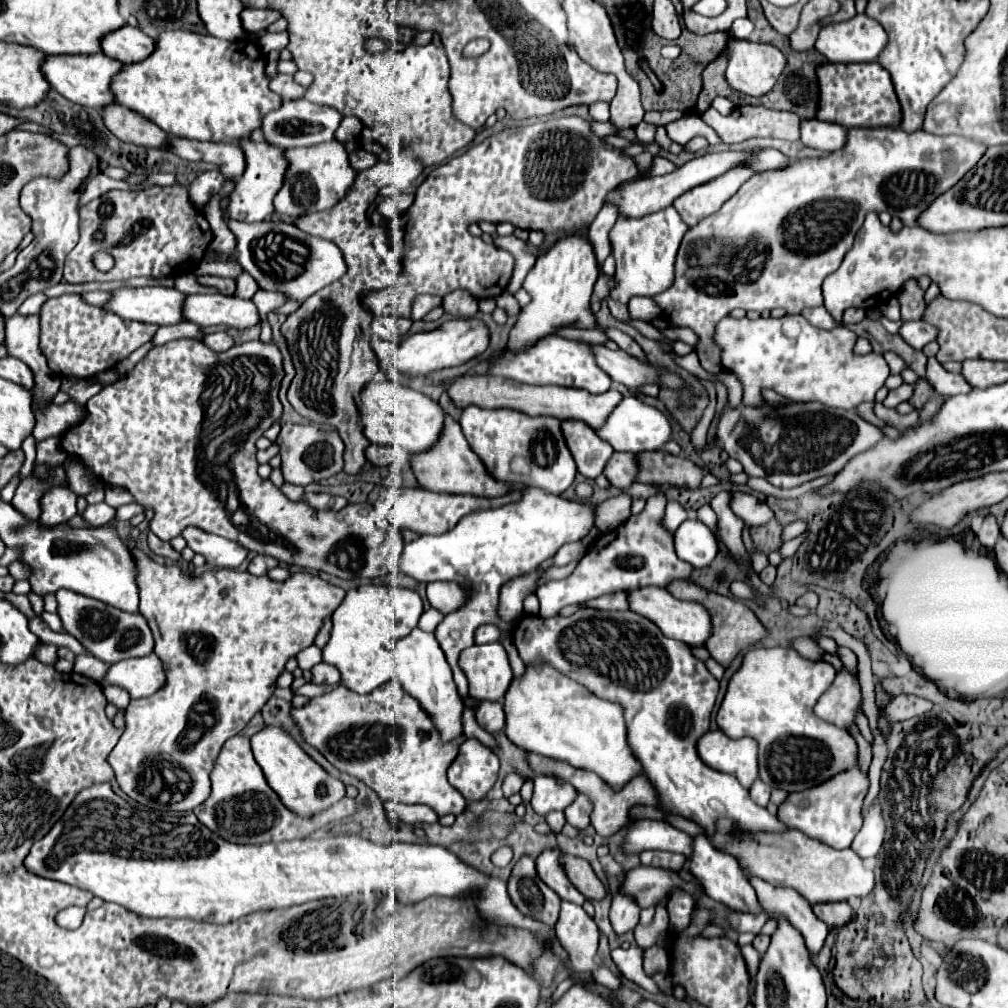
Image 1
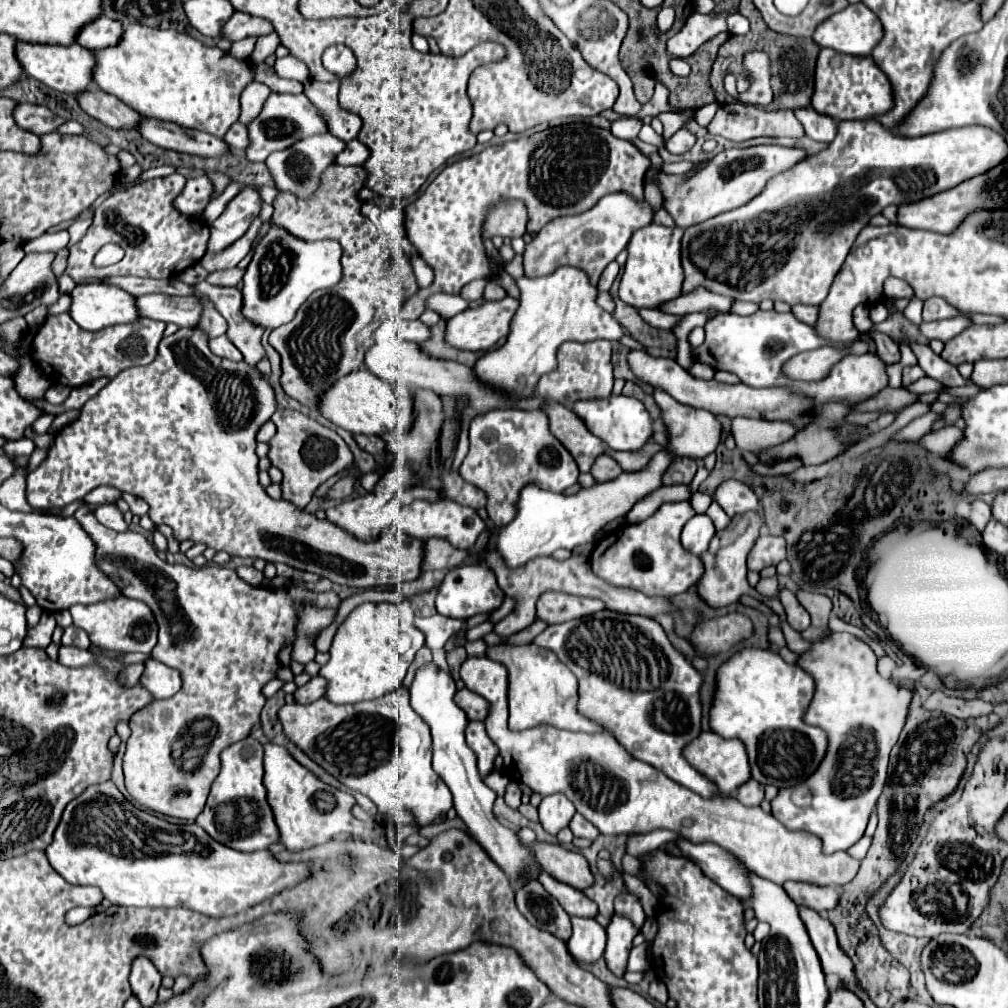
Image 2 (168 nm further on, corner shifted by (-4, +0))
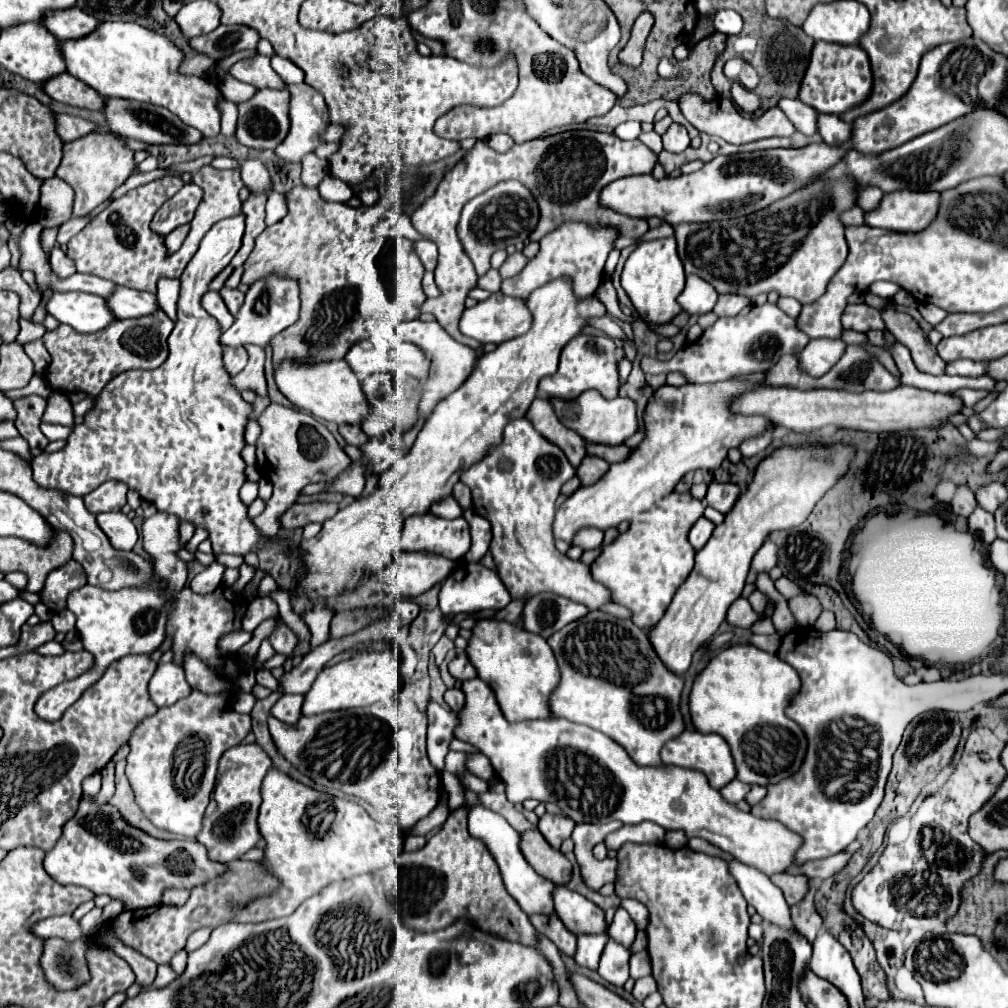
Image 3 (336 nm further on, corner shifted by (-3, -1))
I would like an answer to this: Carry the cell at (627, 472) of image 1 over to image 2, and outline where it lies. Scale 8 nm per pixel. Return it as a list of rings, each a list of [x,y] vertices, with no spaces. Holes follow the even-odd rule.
[[[609,455],[597,457],[597,461],[595,461],[593,469],[591,469],[591,475],[593,475],[599,483],[613,481],[613,479],[617,479],[621,473],[623,473],[623,471],[621,471],[621,465],[619,465],[613,457],[609,457]]]

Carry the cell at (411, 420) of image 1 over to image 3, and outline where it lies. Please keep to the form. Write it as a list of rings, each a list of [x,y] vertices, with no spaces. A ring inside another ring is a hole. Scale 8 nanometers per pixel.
[[[282,360],[274,366],[274,380],[280,392],[300,410],[306,410],[322,420],[336,424],[360,424],[360,420],[368,414],[368,400],[360,388],[360,380],[348,368],[344,360],[324,362],[324,364],[308,364],[298,360]]]

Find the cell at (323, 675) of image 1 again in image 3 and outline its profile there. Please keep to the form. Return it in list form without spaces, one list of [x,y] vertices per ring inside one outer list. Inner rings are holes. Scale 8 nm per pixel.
[[[284,694],[274,706],[272,706],[272,716],[278,718],[284,724],[294,726],[300,716],[302,716],[302,696],[300,694]]]

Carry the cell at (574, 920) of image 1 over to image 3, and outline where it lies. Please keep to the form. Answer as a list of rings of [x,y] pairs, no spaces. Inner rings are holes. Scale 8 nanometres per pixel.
[[[606,934],[580,936],[580,938],[578,938],[578,950],[576,950],[574,960],[576,960],[580,966],[586,966],[586,968],[590,968],[590,970],[596,970],[606,942],[608,942],[608,936],[606,936]]]

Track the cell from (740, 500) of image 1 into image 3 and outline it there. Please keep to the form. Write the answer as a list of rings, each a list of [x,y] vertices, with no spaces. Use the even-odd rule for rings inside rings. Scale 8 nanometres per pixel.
[[[712,482],[712,484],[708,486],[706,502],[708,502],[708,506],[712,506],[714,510],[726,514],[726,512],[734,506],[738,494],[740,494],[740,488],[738,488],[736,484],[730,484],[730,482],[726,482],[726,484]]]

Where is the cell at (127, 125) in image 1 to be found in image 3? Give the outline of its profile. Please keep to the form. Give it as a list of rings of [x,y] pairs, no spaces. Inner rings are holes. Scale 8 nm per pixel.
[[[62,72],[60,76],[52,76],[52,80],[46,80],[42,84],[42,90],[56,102],[86,108],[86,110],[102,110],[104,108],[104,98],[88,88],[82,80],[74,80],[74,76],[68,76]]]

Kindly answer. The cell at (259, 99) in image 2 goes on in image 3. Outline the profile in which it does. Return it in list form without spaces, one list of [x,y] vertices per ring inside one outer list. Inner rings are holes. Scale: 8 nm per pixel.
[[[230,74],[220,82],[220,92],[222,92],[222,96],[226,98],[226,100],[230,100],[230,102],[234,102],[234,104],[240,104],[242,100],[248,100],[250,96],[252,96],[252,92],[256,92],[256,88],[252,88],[252,86],[248,86],[248,84],[242,84],[242,82],[238,82],[236,78],[232,78]]]

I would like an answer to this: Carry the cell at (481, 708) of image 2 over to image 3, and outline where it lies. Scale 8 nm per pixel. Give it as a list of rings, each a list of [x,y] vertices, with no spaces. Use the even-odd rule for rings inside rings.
[[[450,688],[450,690],[446,690],[444,700],[452,708],[452,712],[458,712],[464,706],[464,692],[460,688]]]

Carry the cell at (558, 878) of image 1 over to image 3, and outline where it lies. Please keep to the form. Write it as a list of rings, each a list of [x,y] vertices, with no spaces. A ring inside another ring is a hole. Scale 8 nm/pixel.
[[[558,886],[554,890],[554,908],[562,924],[574,936],[600,934],[600,932],[606,932],[608,928],[604,910],[598,908],[588,898],[584,898],[582,894],[568,890],[566,886]]]

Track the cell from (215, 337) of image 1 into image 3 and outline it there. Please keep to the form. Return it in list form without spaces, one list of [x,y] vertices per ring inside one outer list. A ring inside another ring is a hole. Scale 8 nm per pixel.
[[[224,348],[224,368],[230,376],[236,376],[240,370],[244,370],[248,362],[248,354],[244,348]]]

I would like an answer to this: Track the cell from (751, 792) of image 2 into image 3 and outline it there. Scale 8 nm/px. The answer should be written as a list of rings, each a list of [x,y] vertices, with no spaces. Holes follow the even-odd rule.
[[[732,780],[732,782],[728,782],[728,784],[720,790],[720,794],[722,794],[724,800],[728,800],[730,804],[738,804],[740,800],[744,800],[744,796],[748,794],[748,790],[750,790],[748,784],[744,784],[744,782],[740,782],[740,780]]]

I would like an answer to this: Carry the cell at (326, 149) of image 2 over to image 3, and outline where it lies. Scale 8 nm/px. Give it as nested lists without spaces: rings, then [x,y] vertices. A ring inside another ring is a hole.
[[[284,84],[284,86],[290,94],[290,104],[288,104],[290,132],[284,138],[284,142],[278,144],[276,152],[280,158],[284,158],[288,162],[300,162],[304,154],[314,152],[316,146],[322,144],[320,134],[322,134],[322,130],[328,128],[328,108],[326,108],[326,102],[320,96],[320,92],[316,92],[312,86],[308,86],[308,84]]]

